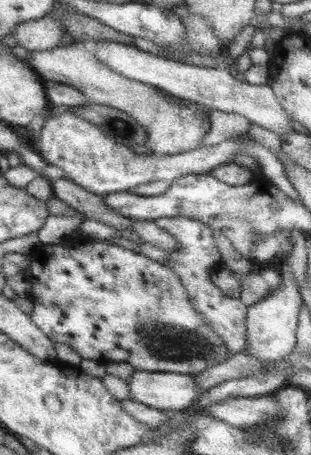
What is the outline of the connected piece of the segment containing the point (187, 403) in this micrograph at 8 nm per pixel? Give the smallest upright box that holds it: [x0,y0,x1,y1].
[127,370,198,411]

